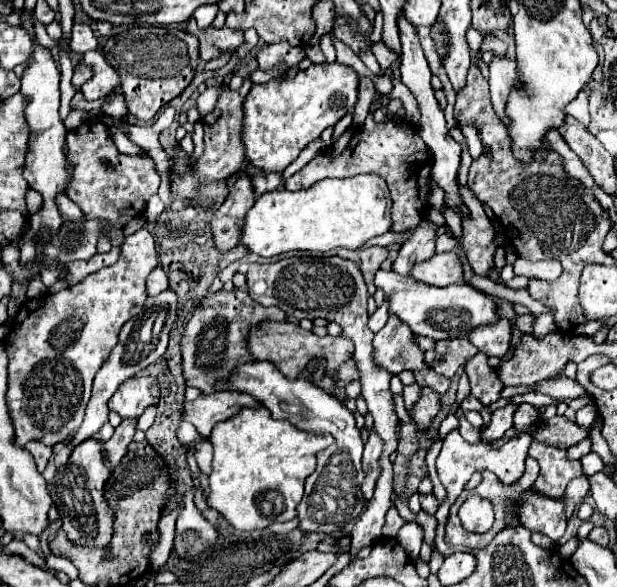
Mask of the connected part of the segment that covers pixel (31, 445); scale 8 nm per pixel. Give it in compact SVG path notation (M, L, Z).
M31 440L31 442L27 442L25 444L25 450L29 450L31 452L31 456L35 458L35 464L37 464L37 470L39 472L43 472L45 470L45 466L47 466L47 460L51 458L51 448L49 446L45 446L43 442L39 442L39 440Z

